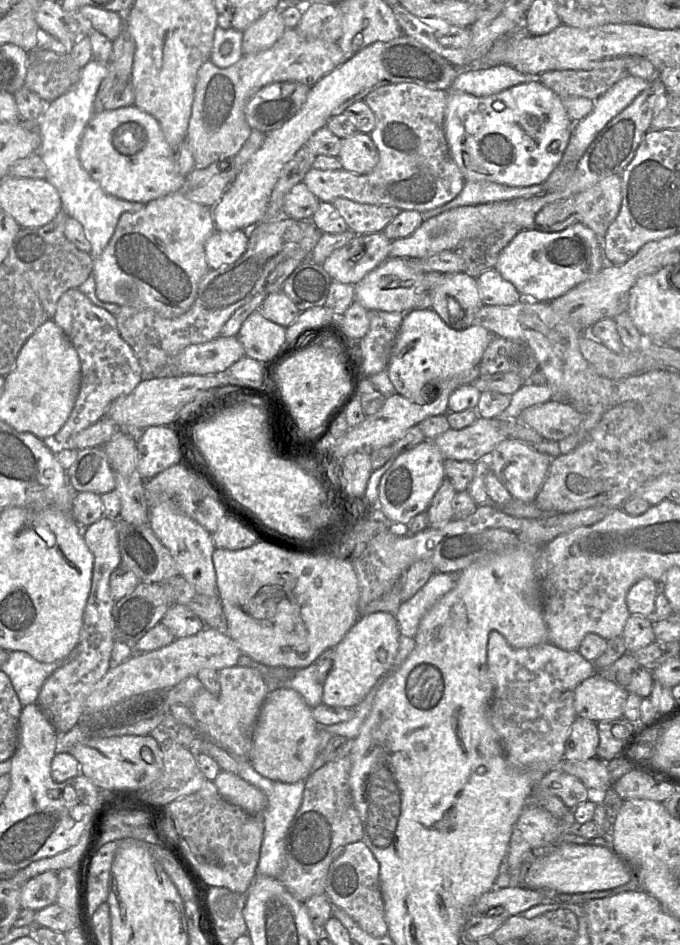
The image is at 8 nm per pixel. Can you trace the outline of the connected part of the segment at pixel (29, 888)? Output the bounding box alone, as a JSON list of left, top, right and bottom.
[21,872,57,911]

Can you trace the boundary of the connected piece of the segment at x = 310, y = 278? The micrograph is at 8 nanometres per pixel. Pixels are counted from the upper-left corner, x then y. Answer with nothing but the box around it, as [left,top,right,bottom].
[282,259,332,312]

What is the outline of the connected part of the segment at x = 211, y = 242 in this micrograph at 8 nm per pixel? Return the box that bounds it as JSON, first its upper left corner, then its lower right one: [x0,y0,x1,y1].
[205,230,249,270]

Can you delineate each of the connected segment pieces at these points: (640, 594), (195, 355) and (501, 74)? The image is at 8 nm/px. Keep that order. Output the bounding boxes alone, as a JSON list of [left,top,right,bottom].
[[626,578,661,618],[172,336,245,375],[450,64,533,97]]

